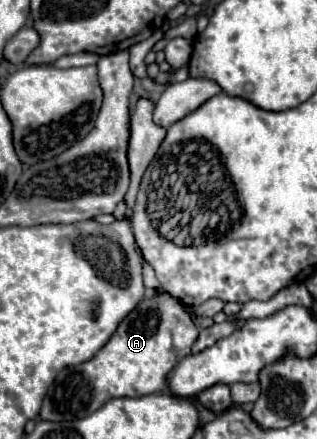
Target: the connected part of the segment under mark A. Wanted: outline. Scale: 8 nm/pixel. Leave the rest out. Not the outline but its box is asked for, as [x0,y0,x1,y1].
[40,293,198,421]

